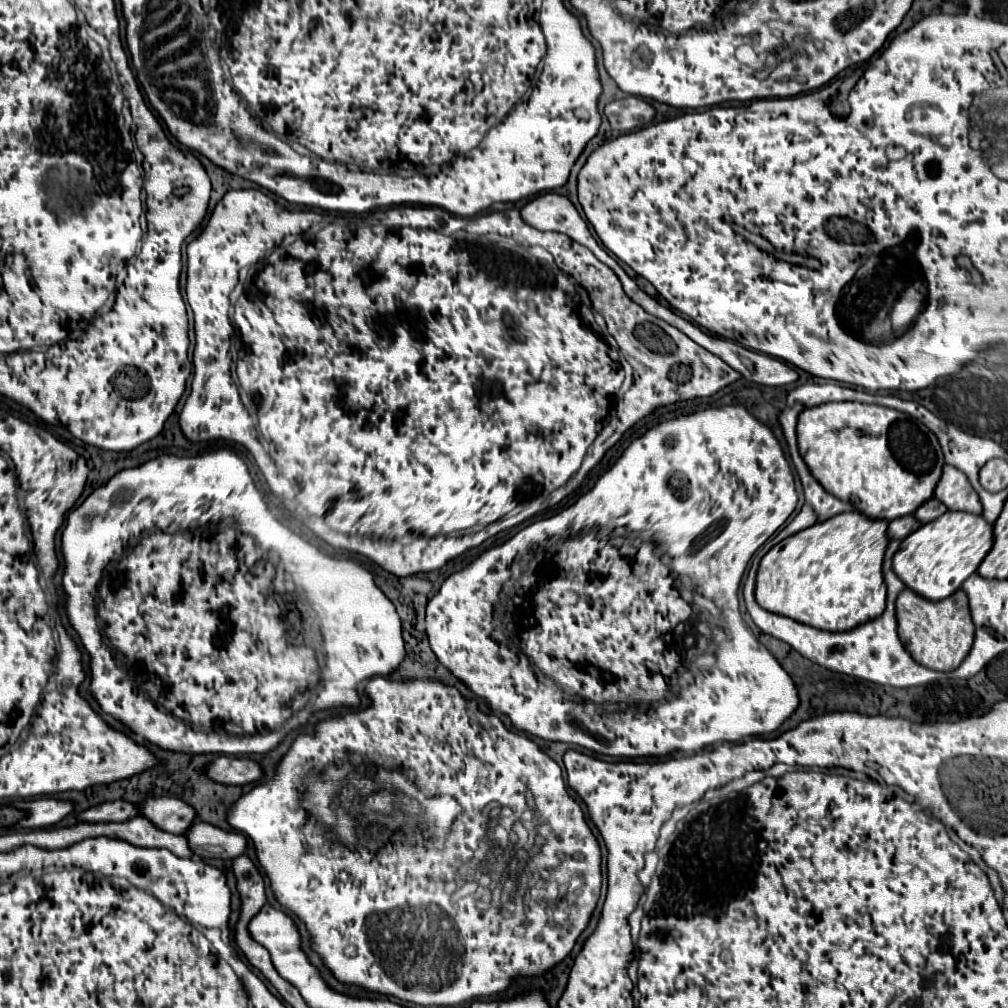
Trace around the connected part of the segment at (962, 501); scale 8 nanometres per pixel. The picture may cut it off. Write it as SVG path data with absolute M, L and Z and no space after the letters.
M946 465L938 487L934 491L936 499L940 499L950 511L966 511L974 515L982 515L982 503L978 493L972 489L968 477L950 465Z

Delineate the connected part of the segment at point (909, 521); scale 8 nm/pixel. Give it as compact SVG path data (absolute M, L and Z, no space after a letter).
M906 515L906 517L900 517L900 519L894 519L890 521L888 525L888 537L890 539L906 539L910 533L914 533L922 523L914 517L914 515Z

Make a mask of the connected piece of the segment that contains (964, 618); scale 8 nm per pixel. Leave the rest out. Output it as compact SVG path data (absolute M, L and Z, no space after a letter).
M904 589L896 599L896 617L900 641L912 659L934 671L954 671L968 657L974 643L974 625L970 619L968 597L960 589L946 601L928 601L922 595Z

